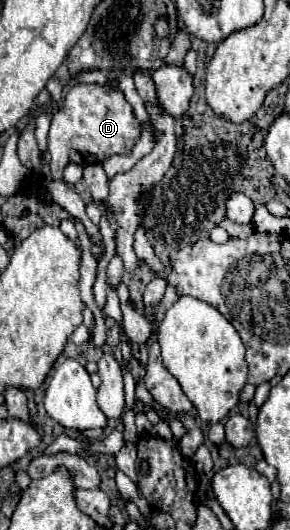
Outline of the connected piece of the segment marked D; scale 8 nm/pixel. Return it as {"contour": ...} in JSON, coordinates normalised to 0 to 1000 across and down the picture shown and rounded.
{"contour":[[[259,157],[231,172],[210,206],[176,221],[169,243],[169,289],[176,289],[176,334],[217,338],[231,308],[314,311],[355,308],[383,292],[445,292],[479,266],[486,232],[459,213],[459,202],[424,183],[424,172],[341,157]]]}

